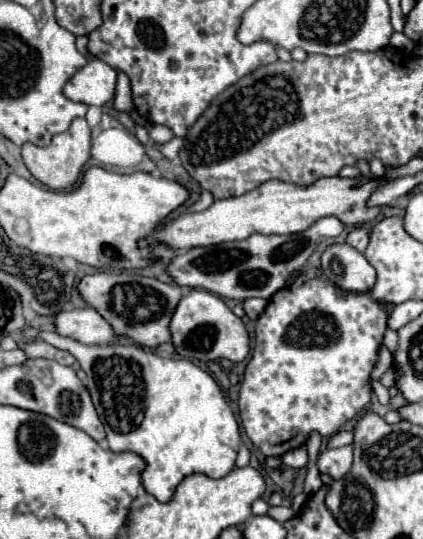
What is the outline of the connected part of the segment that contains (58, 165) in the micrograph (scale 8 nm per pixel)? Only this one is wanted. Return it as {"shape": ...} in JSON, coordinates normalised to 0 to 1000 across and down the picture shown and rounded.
{"shape":[[[177,221],[168,228],[168,236],[158,243],[149,243],[149,247],[135,247],[111,273],[59,265],[50,280],[54,280],[54,299],[59,299],[64,314],[102,343],[111,343],[121,351],[163,351],[187,332],[187,317],[196,314],[196,306],[210,295],[215,239],[210,239],[210,232],[206,232],[201,221]]]}

